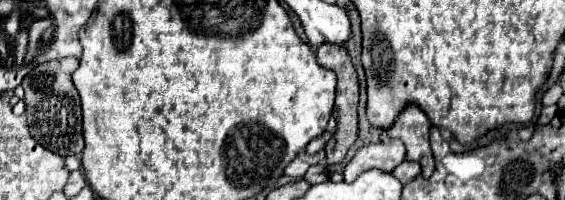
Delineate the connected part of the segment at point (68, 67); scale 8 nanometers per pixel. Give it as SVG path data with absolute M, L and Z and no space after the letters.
M67 57L49 63L41 63L35 67L25 79L25 115L29 123L29 131L37 143L45 149L65 157L65 155L81 155L83 151L83 133L81 133L81 103L79 93L71 81L73 71L79 67L79 59Z

